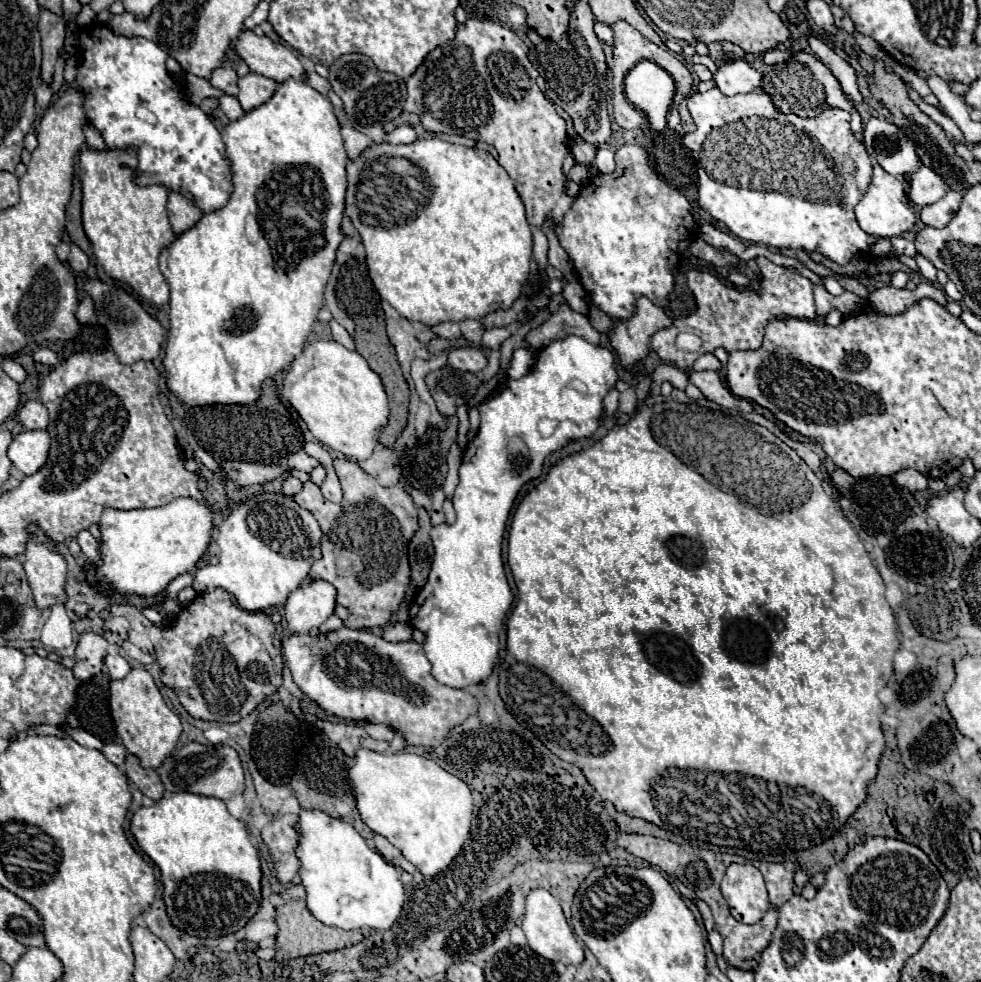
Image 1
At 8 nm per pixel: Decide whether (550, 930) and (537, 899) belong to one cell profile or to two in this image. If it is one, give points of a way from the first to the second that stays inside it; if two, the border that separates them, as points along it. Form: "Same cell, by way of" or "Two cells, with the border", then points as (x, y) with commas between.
Same cell, by way of (546, 910)

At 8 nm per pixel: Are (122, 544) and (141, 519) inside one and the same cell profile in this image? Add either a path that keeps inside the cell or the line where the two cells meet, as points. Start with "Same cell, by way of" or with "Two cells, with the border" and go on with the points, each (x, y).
Same cell, by way of (133, 529)

